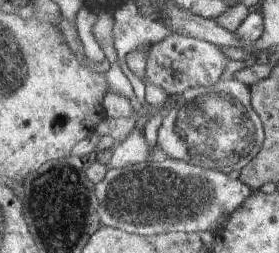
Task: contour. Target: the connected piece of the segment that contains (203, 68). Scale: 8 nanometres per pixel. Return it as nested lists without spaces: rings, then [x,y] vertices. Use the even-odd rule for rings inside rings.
[[[171,33],[150,47],[147,53],[146,70],[142,82],[163,88],[167,96],[183,97],[185,91],[198,86],[211,86],[221,81],[225,64],[229,59],[219,50],[219,45],[211,44],[195,37]]]

